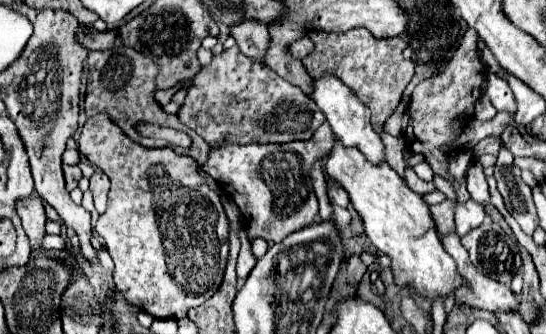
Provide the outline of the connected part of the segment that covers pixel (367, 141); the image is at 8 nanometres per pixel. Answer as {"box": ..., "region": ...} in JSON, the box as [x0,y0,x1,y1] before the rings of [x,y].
{"box":[311,76,385,164],"region":[[[319,76],[313,80],[313,92],[311,92],[311,100],[319,106],[319,110],[325,114],[327,122],[333,128],[333,134],[343,142],[343,146],[357,146],[365,158],[373,164],[383,162],[385,154],[383,154],[383,142],[381,138],[373,132],[371,122],[369,122],[369,108],[357,100],[357,96],[353,96],[353,92],[349,92],[349,88],[345,84],[341,84],[341,80],[337,80],[335,76]]]}

